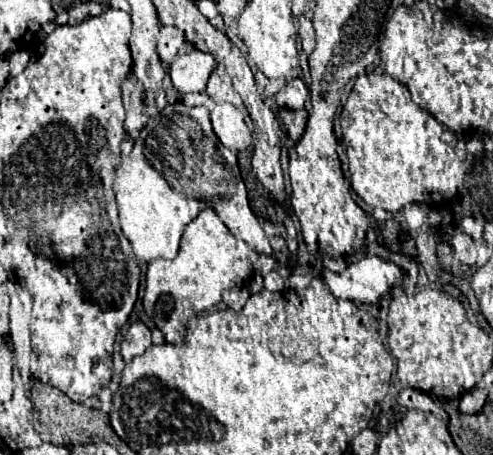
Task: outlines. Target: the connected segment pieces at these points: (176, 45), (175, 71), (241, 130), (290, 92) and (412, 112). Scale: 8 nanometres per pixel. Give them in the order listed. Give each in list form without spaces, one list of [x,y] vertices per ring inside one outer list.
[[[170,25],[160,27],[158,37],[156,37],[156,51],[158,51],[164,65],[178,53],[182,43],[184,43],[184,35],[180,29],[170,27]]]
[[[188,49],[168,65],[168,75],[178,93],[200,93],[212,69],[214,59],[208,53]]]
[[[210,105],[210,125],[214,135],[226,145],[226,149],[238,153],[246,151],[252,145],[252,133],[248,131],[242,115],[230,105]]]
[[[302,79],[288,81],[284,97],[286,97],[286,103],[284,103],[286,109],[302,109],[308,99],[308,89],[306,89],[304,81]]]
[[[378,75],[378,85],[356,85],[350,91],[344,109],[340,113],[344,131],[344,147],[350,167],[352,191],[370,207],[390,213],[402,211],[408,203],[422,201],[428,193],[454,193],[462,181],[462,161],[454,153],[454,135],[438,123],[426,109],[418,107],[410,99],[410,91],[394,81],[390,75]]]

